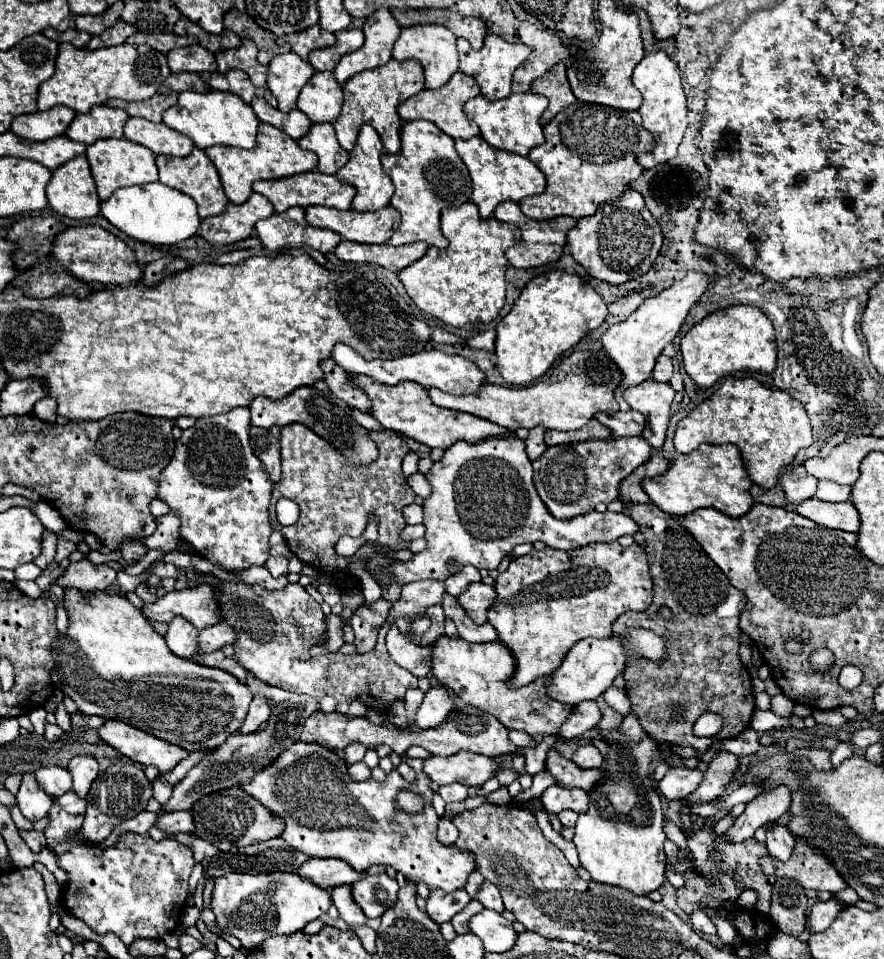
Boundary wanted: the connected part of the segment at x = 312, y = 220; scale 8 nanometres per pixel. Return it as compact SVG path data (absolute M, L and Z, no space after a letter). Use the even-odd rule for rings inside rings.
M309 206L305 218L311 226L333 230L345 240L359 244L385 244L399 226L399 212L393 206L375 212L341 212L327 206Z

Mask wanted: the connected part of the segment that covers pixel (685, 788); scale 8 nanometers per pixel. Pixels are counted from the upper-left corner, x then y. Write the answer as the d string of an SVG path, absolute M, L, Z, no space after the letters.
M669 768L669 772L659 782L659 792L667 800L683 800L687 798L701 782L703 774L699 770L689 768Z

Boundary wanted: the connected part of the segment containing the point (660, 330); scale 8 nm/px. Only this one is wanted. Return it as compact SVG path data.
M689 272L683 280L675 282L673 286L665 288L661 294L649 298L647 302L643 302L625 322L613 324L601 338L605 354L615 362L615 366L621 370L623 378L621 384L615 390L615 398L619 402L619 410L628 411L629 404L623 400L623 390L631 388L631 386L639 386L641 382L651 378L651 372L655 368L655 362L661 354L661 350L673 342L673 338L677 336L681 324L685 322L687 312L691 310L691 306L703 296L703 292L709 288L709 278L703 272Z

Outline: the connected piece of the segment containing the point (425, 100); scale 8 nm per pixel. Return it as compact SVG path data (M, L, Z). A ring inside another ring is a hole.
M455 72L445 86L441 86L441 88L437 88L437 90L425 90L425 92L415 94L413 98L407 98L407 100L399 106L399 116L401 116L403 122L419 120L419 118L429 120L429 122L437 124L437 126L439 126L445 134L449 134L451 138L463 138L463 140L467 140L467 138L479 136L479 126L477 126L475 122L471 122L471 120L463 114L463 104L465 104L469 98L477 96L477 94L479 94L477 82L475 82L471 76L463 74L463 72Z

